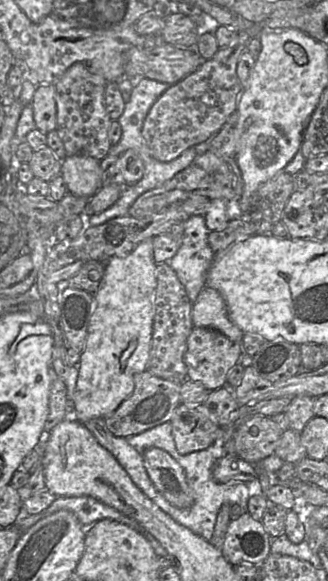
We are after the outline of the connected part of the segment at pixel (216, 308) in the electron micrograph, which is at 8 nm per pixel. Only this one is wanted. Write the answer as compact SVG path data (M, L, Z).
M208 286L201 290L193 303L191 320L193 327L219 331L235 343L241 343L244 336L244 332L230 320L221 294Z

